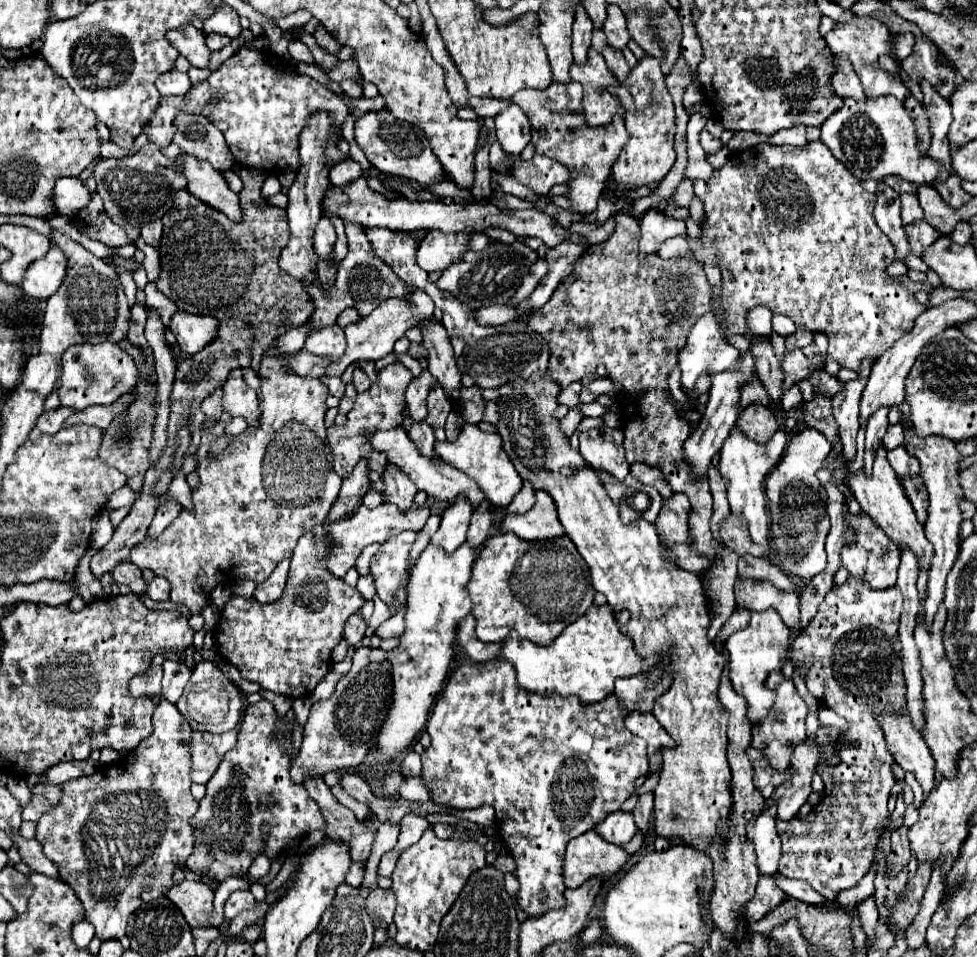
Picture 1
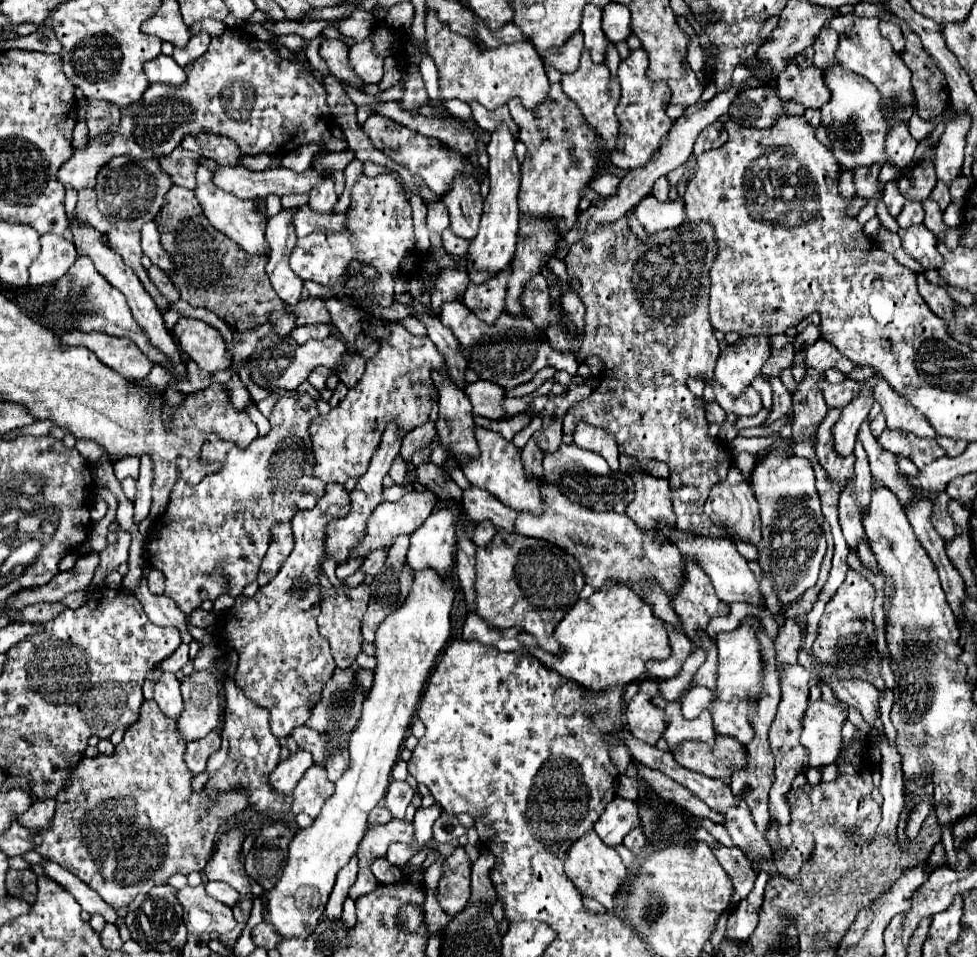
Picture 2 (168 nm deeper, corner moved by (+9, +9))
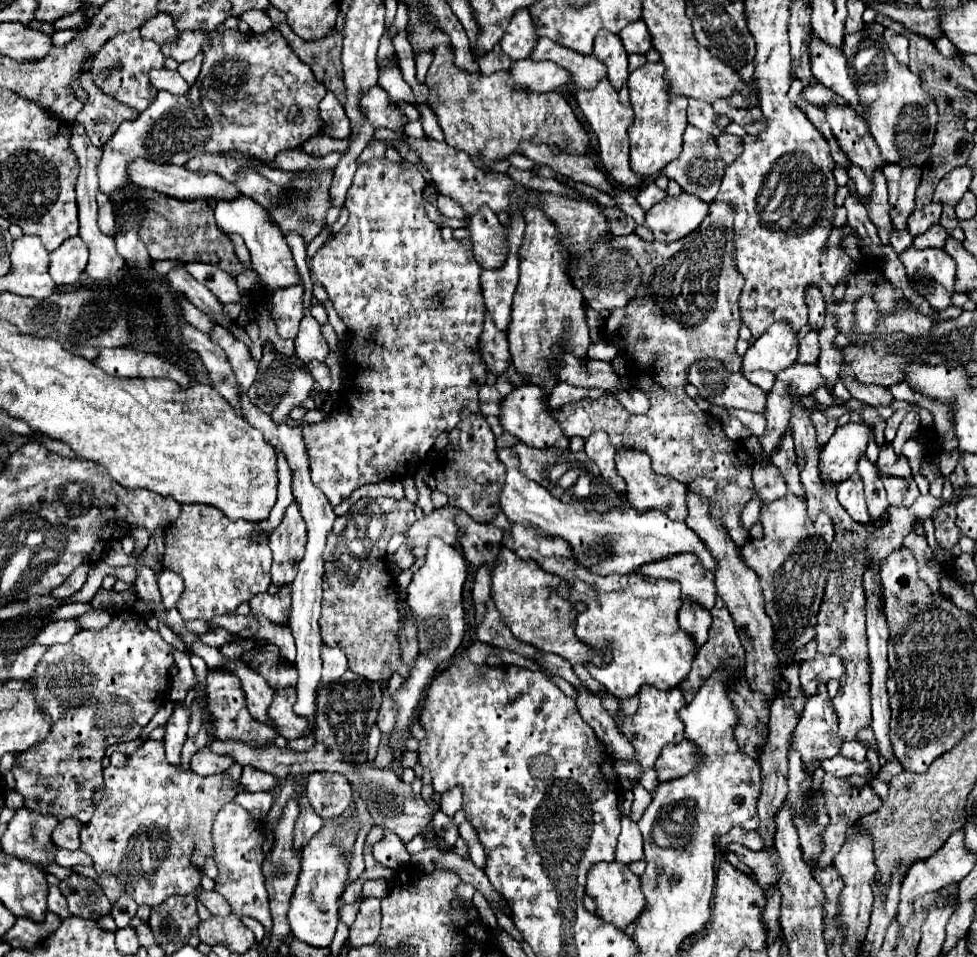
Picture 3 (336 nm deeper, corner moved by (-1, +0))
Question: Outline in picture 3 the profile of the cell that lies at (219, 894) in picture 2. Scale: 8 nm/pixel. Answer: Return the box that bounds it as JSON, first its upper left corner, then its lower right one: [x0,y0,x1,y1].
[196,890,232,916]

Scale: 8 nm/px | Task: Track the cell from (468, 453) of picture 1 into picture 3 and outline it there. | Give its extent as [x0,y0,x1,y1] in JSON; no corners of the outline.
[498,448,716,576]

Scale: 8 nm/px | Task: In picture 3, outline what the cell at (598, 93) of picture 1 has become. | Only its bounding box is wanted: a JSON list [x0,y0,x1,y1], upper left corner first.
[576,80,644,188]

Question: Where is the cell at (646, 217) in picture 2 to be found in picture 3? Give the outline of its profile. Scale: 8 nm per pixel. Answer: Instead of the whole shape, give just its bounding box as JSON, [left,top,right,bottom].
[646,192,708,242]

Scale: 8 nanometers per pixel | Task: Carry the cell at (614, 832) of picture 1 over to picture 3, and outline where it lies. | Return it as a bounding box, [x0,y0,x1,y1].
[616,816,642,864]

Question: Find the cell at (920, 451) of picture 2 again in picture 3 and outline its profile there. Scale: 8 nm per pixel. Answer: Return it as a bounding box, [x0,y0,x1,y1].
[892,406,920,454]

